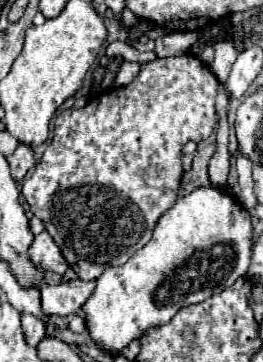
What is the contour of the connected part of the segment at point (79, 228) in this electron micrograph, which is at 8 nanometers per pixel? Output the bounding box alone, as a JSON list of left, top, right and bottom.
[21,55,219,281]

